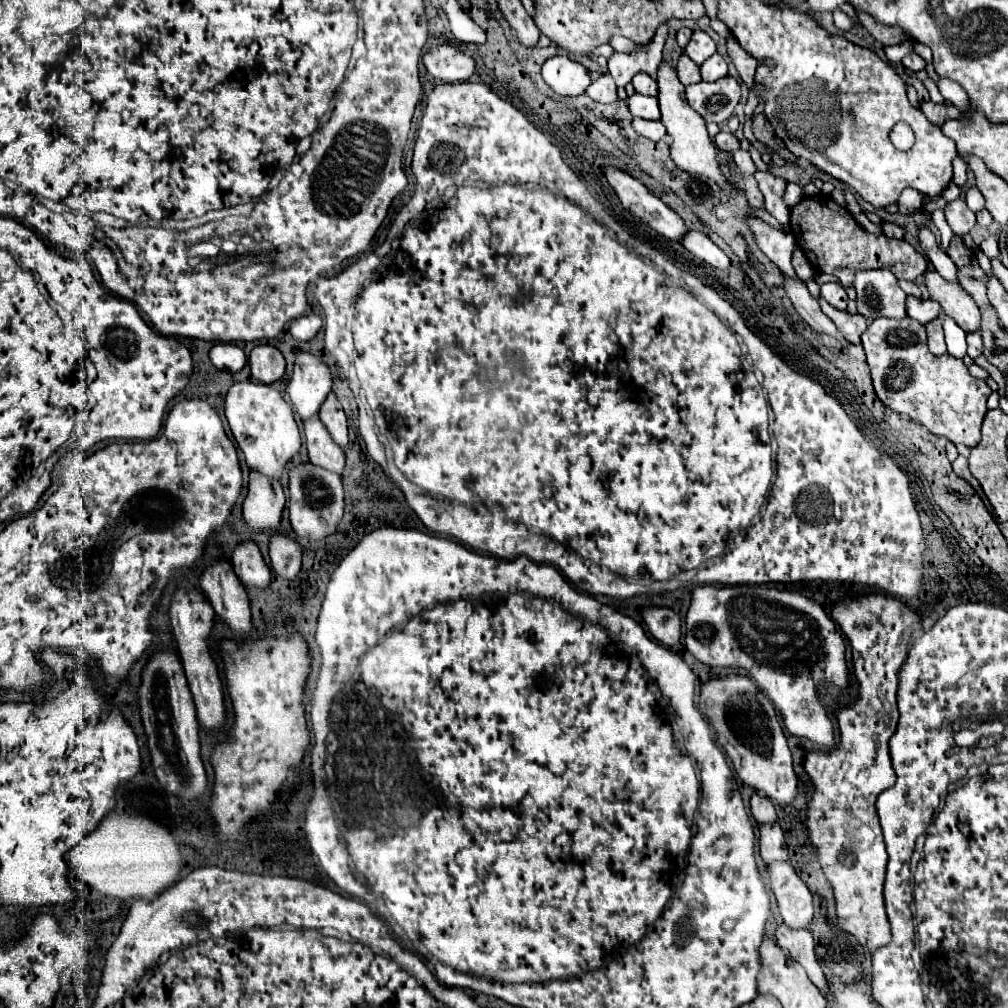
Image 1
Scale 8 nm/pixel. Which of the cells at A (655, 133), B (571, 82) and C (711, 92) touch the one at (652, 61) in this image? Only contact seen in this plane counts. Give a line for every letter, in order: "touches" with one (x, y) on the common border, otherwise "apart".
A: apart
B: apart
C: apart

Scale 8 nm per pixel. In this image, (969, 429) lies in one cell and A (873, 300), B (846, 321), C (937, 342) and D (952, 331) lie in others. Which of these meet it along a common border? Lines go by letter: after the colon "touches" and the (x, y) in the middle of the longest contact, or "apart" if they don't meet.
A: touches (889, 317)
B: touches (863, 332)
C: touches (928, 347)
D: touches (953, 355)

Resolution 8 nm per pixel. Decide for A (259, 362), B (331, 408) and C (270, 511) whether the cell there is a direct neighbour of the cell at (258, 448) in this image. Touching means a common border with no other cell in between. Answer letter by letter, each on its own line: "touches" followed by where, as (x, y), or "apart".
A: touches (263, 383)
B: apart
C: touches (264, 474)

